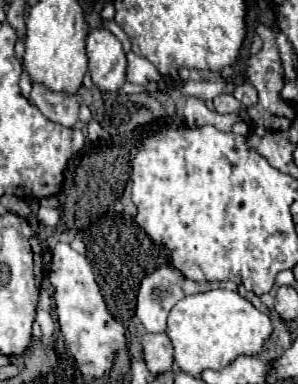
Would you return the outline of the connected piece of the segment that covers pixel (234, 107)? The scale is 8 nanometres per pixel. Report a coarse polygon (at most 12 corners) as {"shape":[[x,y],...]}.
{"shape":[[221,93],[213,99],[217,113],[237,113],[241,103]]}

